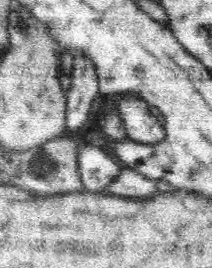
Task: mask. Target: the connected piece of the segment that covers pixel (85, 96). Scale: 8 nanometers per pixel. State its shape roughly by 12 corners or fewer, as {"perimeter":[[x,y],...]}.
{"perimeter":[[71,52],[66,131],[88,120],[100,94],[97,66]]}

